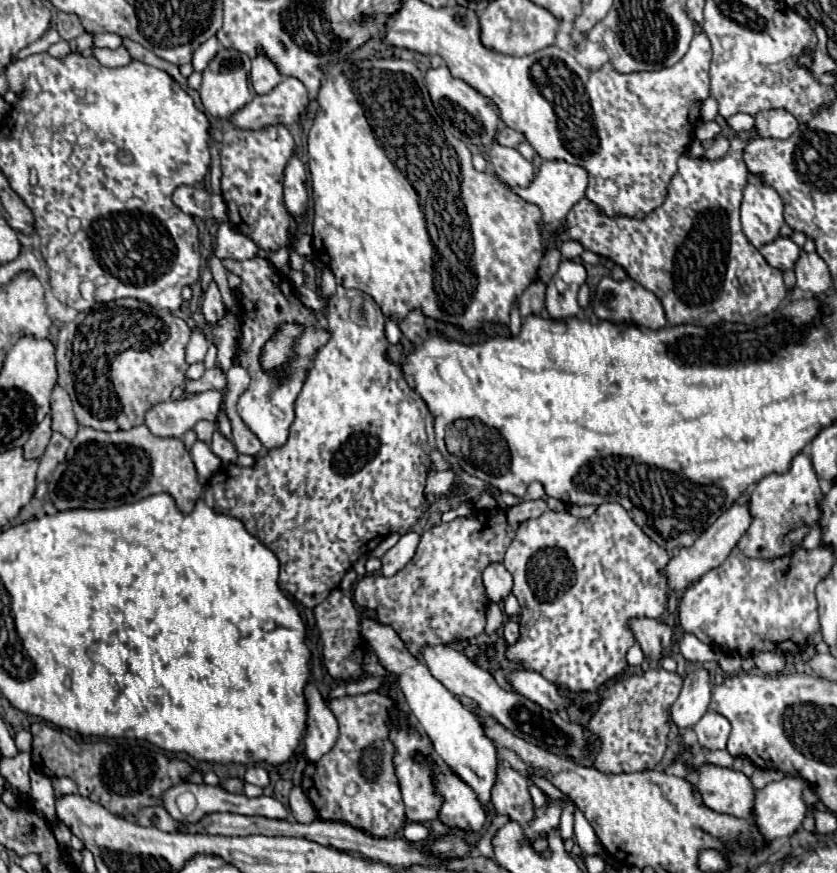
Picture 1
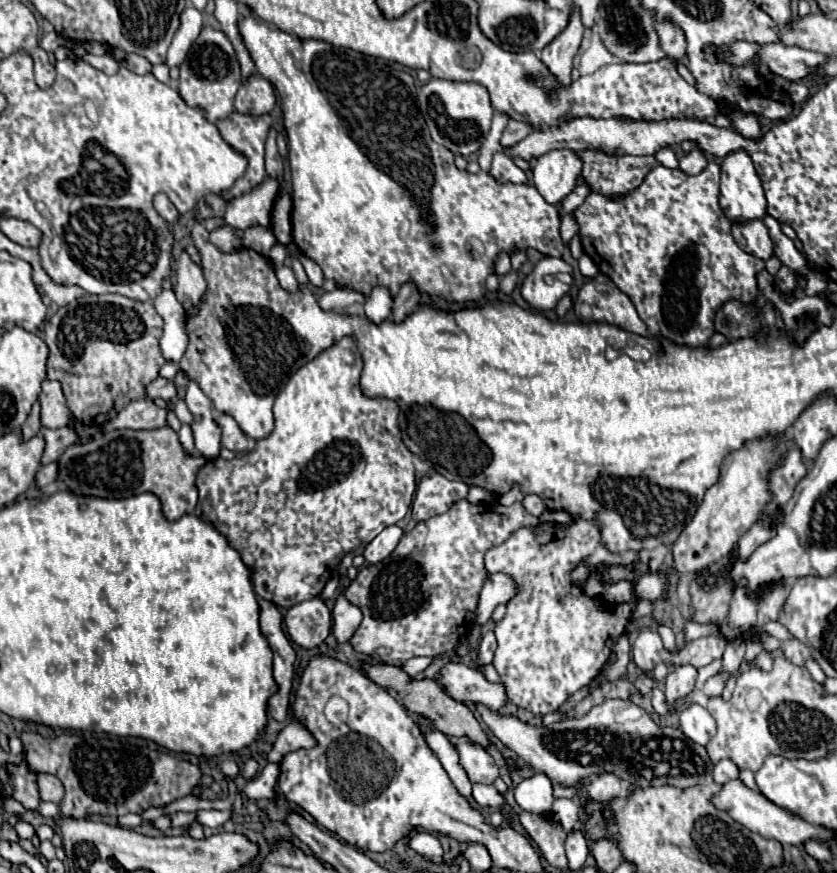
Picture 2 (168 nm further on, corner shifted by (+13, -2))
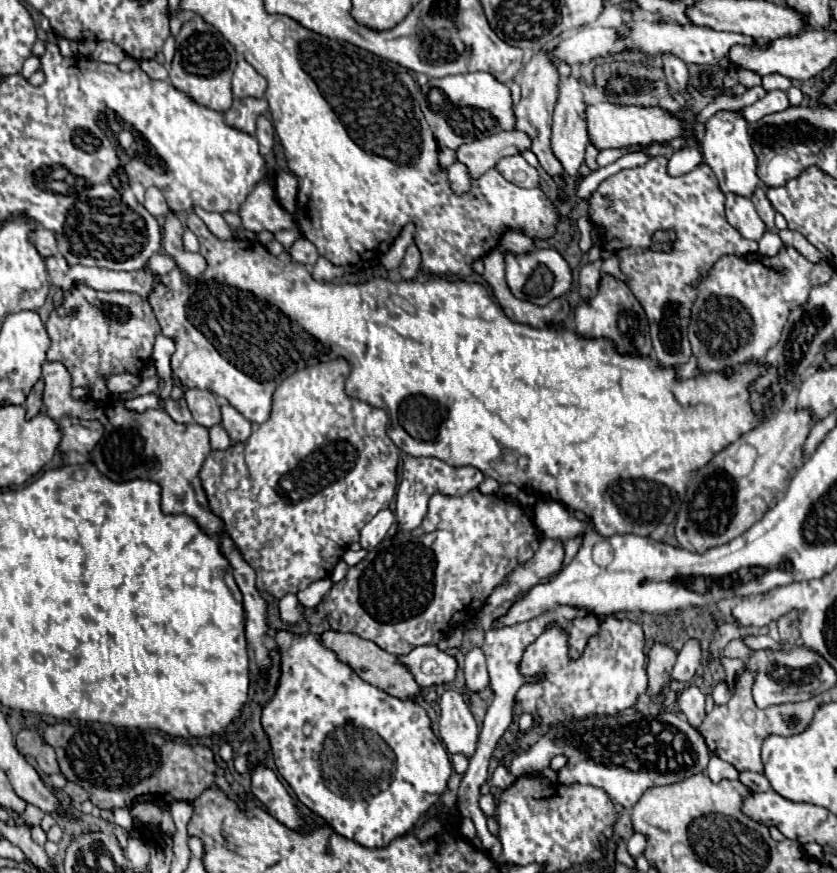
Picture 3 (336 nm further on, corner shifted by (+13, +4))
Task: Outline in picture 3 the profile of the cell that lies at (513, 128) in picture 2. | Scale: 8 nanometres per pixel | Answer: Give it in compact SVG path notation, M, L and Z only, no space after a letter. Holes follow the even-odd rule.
M544 51L536 53L536 55L532 55L532 59L528 59L524 69L516 75L516 83L522 87L522 99L516 105L516 129L524 131L532 139L532 151L538 159L544 159L544 155L546 155L546 173L550 177L564 179L562 163L558 161L558 157L554 155L554 151L550 147L550 125L552 125L554 101L558 97L558 77L560 77L558 71L554 69L554 65L550 65L550 57L546 57Z

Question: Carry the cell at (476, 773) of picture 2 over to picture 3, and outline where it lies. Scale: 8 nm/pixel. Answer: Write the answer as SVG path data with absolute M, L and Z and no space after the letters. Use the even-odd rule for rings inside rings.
M444 691L440 703L440 737L448 753L464 753L472 757L478 743L476 721L458 691Z

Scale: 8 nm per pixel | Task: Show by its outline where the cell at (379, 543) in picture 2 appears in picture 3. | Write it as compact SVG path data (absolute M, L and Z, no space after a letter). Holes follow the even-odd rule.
M382 509L378 511L360 531L360 545L364 549L374 549L382 539L384 535L388 533L388 529L394 525L394 513L390 509Z

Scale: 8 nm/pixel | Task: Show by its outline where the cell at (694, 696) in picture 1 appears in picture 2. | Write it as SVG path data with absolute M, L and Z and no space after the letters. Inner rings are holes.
M680 665L680 667L674 667L668 677L666 677L666 701L668 703L674 703L678 699L684 699L688 697L692 691L694 691L694 685L696 685L696 677L698 677L698 671L696 667L692 665Z

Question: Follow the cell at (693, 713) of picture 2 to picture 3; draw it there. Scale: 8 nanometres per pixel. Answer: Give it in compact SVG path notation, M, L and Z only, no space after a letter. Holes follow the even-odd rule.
M690 685L688 689L684 689L678 697L678 705L680 705L680 711L686 715L688 723L692 727L700 727L700 723L704 721L706 717L706 695L696 687L696 685Z

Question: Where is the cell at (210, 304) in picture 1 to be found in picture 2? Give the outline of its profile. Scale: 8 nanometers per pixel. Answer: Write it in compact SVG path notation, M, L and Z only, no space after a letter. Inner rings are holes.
M182 253L176 259L174 271L176 271L176 287L174 287L176 299L184 305L184 309L190 309L192 305L200 303L200 299L208 287L206 279L202 275L202 269L200 269L200 265L192 263L188 253Z

